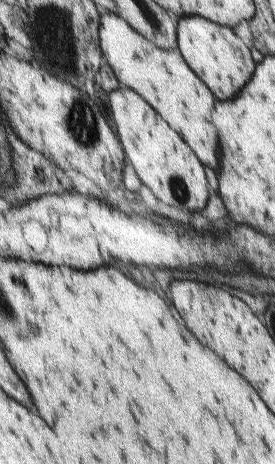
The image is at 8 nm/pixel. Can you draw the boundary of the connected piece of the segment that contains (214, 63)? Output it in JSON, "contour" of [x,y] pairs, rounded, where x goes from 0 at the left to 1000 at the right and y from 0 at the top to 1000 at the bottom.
{"contour":[[[731,34],[655,37],[647,58],[647,99],[662,121],[735,155],[756,190],[793,198],[793,216],[836,216],[873,203],[873,194],[920,168],[924,129],[902,99],[836,65],[836,58],[796,54]]]}

